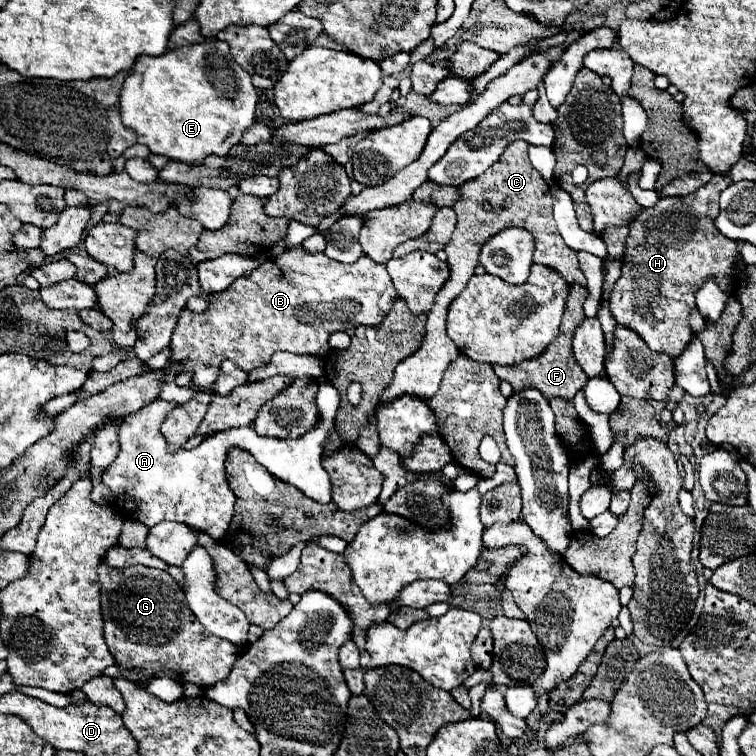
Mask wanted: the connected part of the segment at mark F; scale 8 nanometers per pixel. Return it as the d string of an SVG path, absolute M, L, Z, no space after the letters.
M571 287L567 303L565 303L565 313L563 313L563 319L561 319L557 339L553 343L549 343L549 347L545 347L545 351L541 355L535 355L533 359L527 359L527 361L515 363L515 365L493 365L497 377L503 379L503 381L509 381L515 393L523 391L525 387L531 387L531 389L541 391L545 399L559 397L559 399L571 401L575 397L575 393L581 391L587 383L587 375L581 371L581 367L577 365L577 361L573 359L573 353L571 353L573 333L579 327L579 323L585 319L585 313L583 313L585 297L587 297L587 289Z

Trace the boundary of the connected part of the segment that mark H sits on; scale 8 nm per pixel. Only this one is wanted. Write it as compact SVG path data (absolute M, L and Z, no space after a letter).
M715 175L711 183L685 197L661 197L655 207L643 209L637 215L627 237L623 275L617 279L611 293L611 313L619 325L637 331L653 351L667 353L673 359L681 355L693 339L689 313L695 309L695 291L709 279L715 281L723 291L729 291L729 283L733 283L733 265L739 257L739 245L737 241L721 235L715 227L715 217L719 215L719 195L727 185L729 181L723 175Z

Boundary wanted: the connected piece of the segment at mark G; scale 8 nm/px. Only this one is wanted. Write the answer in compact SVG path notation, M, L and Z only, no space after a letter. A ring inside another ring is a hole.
M133 565L125 569L99 567L99 583L107 647L115 659L115 665L119 665L121 671L139 669L139 677L135 683L147 683L153 677L169 677L177 683L197 683L197 687L205 689L215 685L217 681L223 681L229 675L239 653L237 647L227 639L211 635L205 627L201 627L197 617L187 607L185 593L167 571L157 571L143 565Z

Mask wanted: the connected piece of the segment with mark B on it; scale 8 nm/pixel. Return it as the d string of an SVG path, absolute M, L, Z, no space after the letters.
M291 247L283 255L265 261L249 277L237 279L223 293L209 293L209 307L205 311L193 313L191 309L183 309L169 345L169 363L179 363L177 373L193 373L193 385L211 389L225 359L235 361L249 373L257 367L265 367L277 351L325 357L330 351L328 339L331 333L347 331L347 327L379 325L389 315L395 299L397 291L393 291L385 265L371 261L366 255L361 256L357 263L343 265L331 261L323 253L307 253L303 247Z

